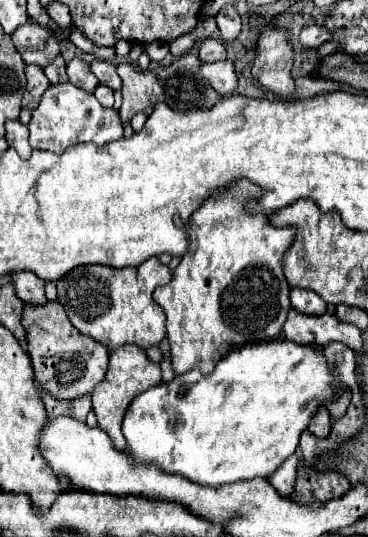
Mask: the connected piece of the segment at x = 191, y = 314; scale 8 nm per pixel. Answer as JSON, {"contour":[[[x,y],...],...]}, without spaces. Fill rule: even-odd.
{"contour":[[[237,179],[229,189],[207,197],[201,207],[193,213],[187,225],[189,249],[181,257],[181,263],[173,271],[173,279],[165,287],[157,287],[153,299],[161,305],[167,317],[167,339],[171,345],[171,363],[175,373],[185,373],[199,367],[205,375],[215,369],[215,359],[221,361],[229,351],[237,349],[241,343],[271,341],[281,335],[283,323],[291,309],[289,285],[283,275],[281,259],[289,251],[295,227],[277,229],[269,223],[265,213],[247,211],[249,201],[261,197],[261,187],[249,179]]]}

